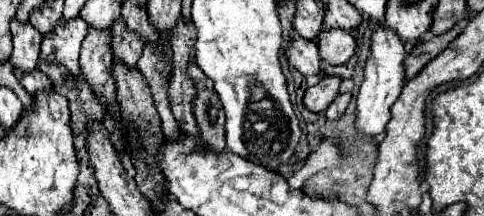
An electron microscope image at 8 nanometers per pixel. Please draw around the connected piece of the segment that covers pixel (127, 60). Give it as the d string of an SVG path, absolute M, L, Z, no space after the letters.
M117 19L115 25L113 25L113 31L111 31L111 49L113 49L113 61L115 63L125 63L125 67L131 67L135 69L137 67L137 61L143 53L143 45L145 41L129 31L123 23L123 19Z

